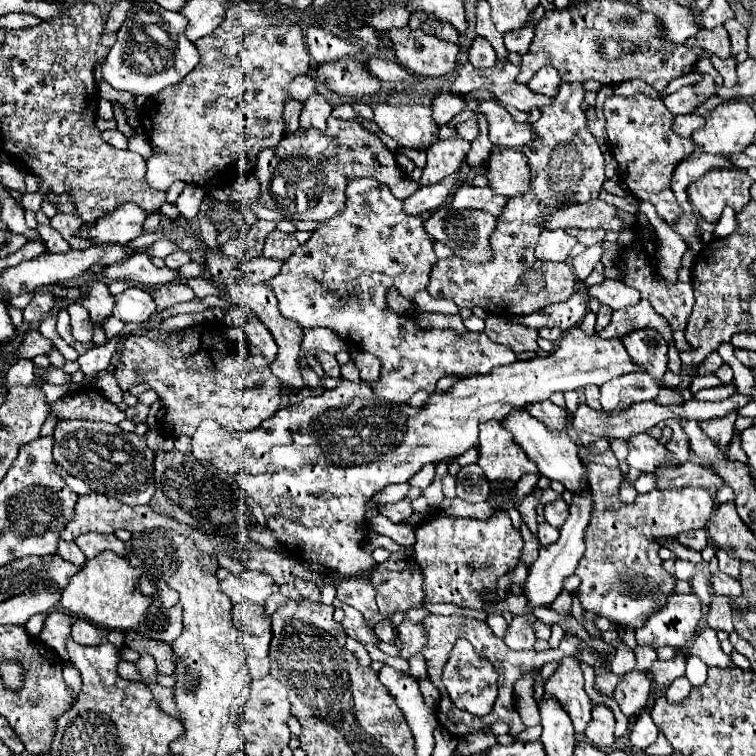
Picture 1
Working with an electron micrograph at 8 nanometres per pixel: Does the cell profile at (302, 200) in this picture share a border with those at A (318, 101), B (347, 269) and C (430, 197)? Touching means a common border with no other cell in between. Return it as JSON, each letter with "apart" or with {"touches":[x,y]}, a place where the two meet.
{"A":{"touches":[316,129]},"B":{"touches":[362,177]},"C":{"touches":[412,193]}}

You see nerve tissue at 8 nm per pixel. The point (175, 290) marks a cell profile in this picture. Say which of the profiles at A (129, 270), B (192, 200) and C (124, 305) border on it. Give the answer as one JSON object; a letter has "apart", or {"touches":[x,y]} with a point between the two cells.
{"A":{"touches":[167,282]},"B":"apart","C":{"touches":[154,302]}}

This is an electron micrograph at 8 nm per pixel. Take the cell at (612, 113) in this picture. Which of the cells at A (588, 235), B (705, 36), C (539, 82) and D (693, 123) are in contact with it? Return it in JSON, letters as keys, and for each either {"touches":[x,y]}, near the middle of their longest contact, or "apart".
{"A":"apart","B":"apart","C":"apart","D":{"touches":[676,132]}}

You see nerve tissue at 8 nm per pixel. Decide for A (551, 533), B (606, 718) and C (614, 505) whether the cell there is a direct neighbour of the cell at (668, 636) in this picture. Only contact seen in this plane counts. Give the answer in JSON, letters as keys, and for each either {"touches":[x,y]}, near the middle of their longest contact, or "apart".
{"A":"apart","B":"apart","C":{"touches":[663,606]}}

